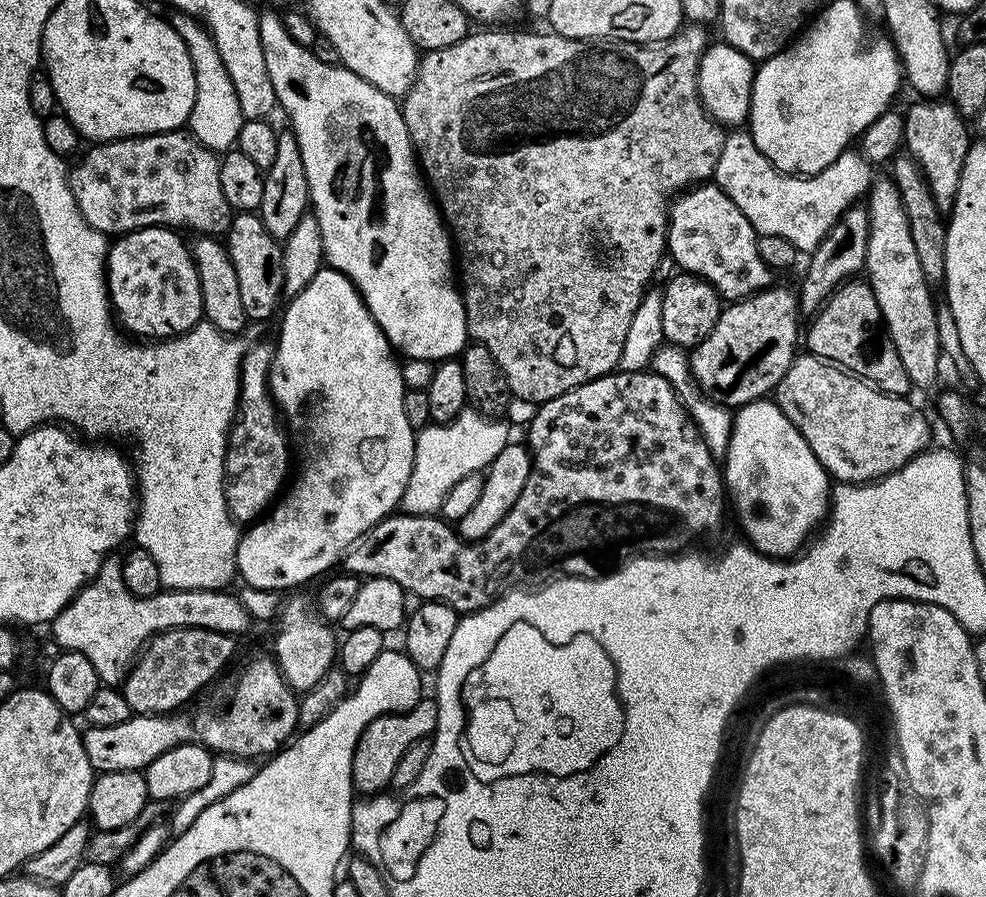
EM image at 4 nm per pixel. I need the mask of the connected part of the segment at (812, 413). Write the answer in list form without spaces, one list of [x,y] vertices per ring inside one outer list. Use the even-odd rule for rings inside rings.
[[[811,354],[797,355],[790,370],[782,374],[782,382],[774,390],[776,405],[790,418],[790,422],[806,438],[810,450],[822,462],[833,481],[842,484],[867,484],[897,472],[920,452],[929,447],[928,420],[911,404],[911,399],[891,396],[872,387],[866,380],[853,376],[827,360]]]

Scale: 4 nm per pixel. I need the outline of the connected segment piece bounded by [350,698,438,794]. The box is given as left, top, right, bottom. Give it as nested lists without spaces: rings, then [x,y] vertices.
[[[421,698],[409,712],[387,712],[367,721],[361,727],[356,749],[350,757],[352,780],[357,790],[365,794],[383,793],[391,785],[392,775],[402,754],[406,754],[406,749],[413,742],[429,739],[436,731],[437,722],[438,706],[432,698]]]

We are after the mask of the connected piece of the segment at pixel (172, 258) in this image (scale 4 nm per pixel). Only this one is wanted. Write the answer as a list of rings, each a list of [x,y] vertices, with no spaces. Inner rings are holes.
[[[168,226],[140,228],[137,232],[127,233],[123,238],[117,239],[109,247],[106,261],[108,298],[112,301],[115,319],[122,325],[125,333],[133,332],[128,334],[155,342],[181,336],[183,332],[189,332],[204,320],[202,286],[198,282],[198,270],[192,261],[189,245],[186,240],[184,244],[180,236],[183,235],[179,231]]]

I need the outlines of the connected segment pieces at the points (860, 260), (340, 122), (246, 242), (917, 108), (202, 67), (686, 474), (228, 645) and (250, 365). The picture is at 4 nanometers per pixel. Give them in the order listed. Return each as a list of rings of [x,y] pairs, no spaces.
[[[864,206],[847,208],[842,218],[822,238],[822,242],[807,257],[808,269],[798,287],[798,303],[805,317],[815,316],[816,311],[829,300],[841,284],[853,279],[856,271],[864,268],[868,249],[868,209]]]
[[[261,11],[259,18],[262,58],[266,58],[266,74],[270,74],[270,86],[274,86],[279,111],[284,111],[288,115],[289,122],[292,123],[290,131],[298,142],[298,150],[302,154],[302,166],[306,166],[310,208],[322,232],[325,261],[331,267],[337,268],[360,291],[360,296],[364,300],[365,306],[368,307],[368,312],[397,353],[405,352],[403,354],[405,357],[433,362],[443,362],[459,357],[469,343],[470,337],[464,313],[464,298],[454,279],[454,248],[450,243],[449,233],[442,223],[439,207],[434,203],[433,193],[430,191],[425,177],[418,171],[416,150],[413,148],[412,139],[406,130],[401,105],[393,97],[387,96],[382,90],[375,88],[370,82],[358,78],[358,74],[354,74],[350,69],[318,62],[318,58],[314,58],[311,47],[294,42],[294,38],[290,38],[279,11],[277,13]]]
[[[241,212],[233,215],[232,225],[226,233],[226,247],[230,254],[230,262],[234,262],[234,274],[238,274],[242,310],[252,322],[270,319],[275,314],[276,307],[278,307],[277,312],[281,307],[284,291],[282,270],[284,249],[281,241],[272,237],[270,230],[266,230],[266,226],[260,221],[256,212]]]
[[[920,98],[903,113],[904,143],[907,155],[920,167],[926,178],[930,194],[940,207],[941,213],[951,213],[958,196],[959,180],[962,178],[963,163],[970,145],[965,117],[944,98]]]
[[[176,14],[171,17],[170,22],[174,30],[178,30],[182,42],[186,42],[186,50],[194,66],[196,104],[188,115],[187,127],[198,143],[205,144],[214,153],[223,154],[235,145],[238,130],[246,119],[238,106],[238,94],[234,90],[234,82],[230,82],[230,74],[226,74],[222,54],[218,54],[218,46],[213,42],[212,35],[196,17]]]
[[[651,370],[609,372],[607,376],[594,378],[574,390],[566,390],[566,394],[558,394],[558,398],[550,398],[533,412],[536,413],[533,414],[532,421],[528,424],[528,440],[526,439],[526,447],[532,454],[530,478],[526,478],[526,486],[522,486],[522,494],[518,494],[518,502],[514,502],[514,510],[510,510],[510,514],[506,514],[506,518],[502,518],[502,522],[498,522],[498,526],[494,526],[494,530],[490,530],[490,534],[486,534],[486,538],[471,542],[464,540],[449,521],[436,514],[430,516],[393,514],[384,520],[379,520],[373,528],[366,530],[366,534],[362,534],[353,542],[352,547],[343,557],[343,571],[361,578],[369,576],[390,578],[390,582],[398,582],[398,586],[402,586],[405,593],[420,595],[423,601],[441,600],[456,612],[467,614],[477,612],[479,608],[484,608],[503,596],[509,587],[508,576],[512,580],[541,579],[540,581],[543,581],[545,578],[563,574],[564,576],[577,576],[583,580],[597,580],[599,576],[608,575],[609,572],[632,557],[679,553],[689,547],[687,544],[695,536],[700,536],[703,532],[712,532],[723,522],[726,489],[724,477],[718,467],[717,457],[706,446],[704,435],[700,433],[700,429],[693,422],[680,393],[664,376],[659,376],[658,373]]]
[[[171,628],[159,632],[144,645],[139,656],[136,657],[132,669],[124,677],[122,691],[126,702],[130,702],[133,713],[146,716],[157,714],[172,714],[187,702],[191,696],[196,696],[228,663],[236,652],[237,637],[228,636],[224,632],[215,632],[205,628]]]
[[[271,343],[256,344],[253,348],[251,345],[240,362],[240,402],[232,430],[228,433],[228,453],[224,459],[224,493],[228,513],[240,526],[248,526],[261,519],[281,495],[289,479],[288,436],[284,433],[285,425],[268,387],[273,355]]]

